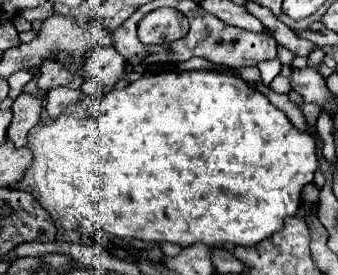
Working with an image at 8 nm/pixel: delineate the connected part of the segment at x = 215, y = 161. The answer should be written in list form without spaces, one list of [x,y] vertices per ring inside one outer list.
[[[167,70],[167,72],[159,72],[159,74],[149,74],[149,76],[143,76],[135,82],[131,82],[129,86],[125,86],[123,90],[111,90],[104,94],[105,96],[97,97],[95,100],[95,116],[87,116],[87,118],[75,118],[75,116],[69,116],[69,114],[61,114],[59,118],[47,122],[47,124],[38,123],[29,131],[29,148],[33,150],[33,166],[31,170],[27,172],[27,176],[21,180],[21,190],[27,190],[31,192],[51,214],[71,214],[79,220],[81,226],[85,228],[93,228],[93,230],[105,230],[109,234],[115,234],[115,236],[121,236],[121,238],[139,238],[139,240],[149,240],[149,242],[173,242],[173,244],[181,244],[181,246],[191,246],[195,242],[205,242],[209,246],[215,246],[215,244],[235,244],[235,246],[251,246],[251,244],[257,244],[265,238],[269,238],[271,234],[279,232],[283,228],[283,216],[291,216],[291,214],[297,214],[299,210],[299,204],[301,204],[301,190],[305,184],[313,182],[313,174],[315,174],[315,168],[317,168],[317,156],[315,156],[315,142],[309,134],[305,132],[299,132],[291,122],[289,118],[279,110],[275,108],[269,98],[265,94],[261,94],[259,90],[253,90],[249,88],[243,80],[235,78],[235,76],[225,76],[225,74],[219,74],[219,72],[209,72],[209,70]]]

